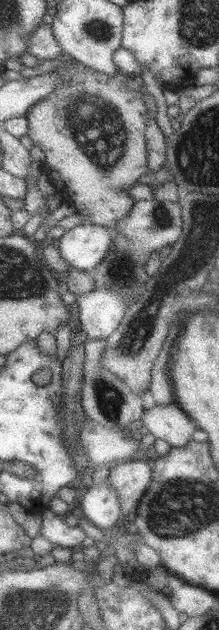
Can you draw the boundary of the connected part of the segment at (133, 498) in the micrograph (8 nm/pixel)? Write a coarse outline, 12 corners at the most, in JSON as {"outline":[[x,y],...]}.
{"outline":[[139,457],[112,471],[124,517],[134,519],[154,467]]}

